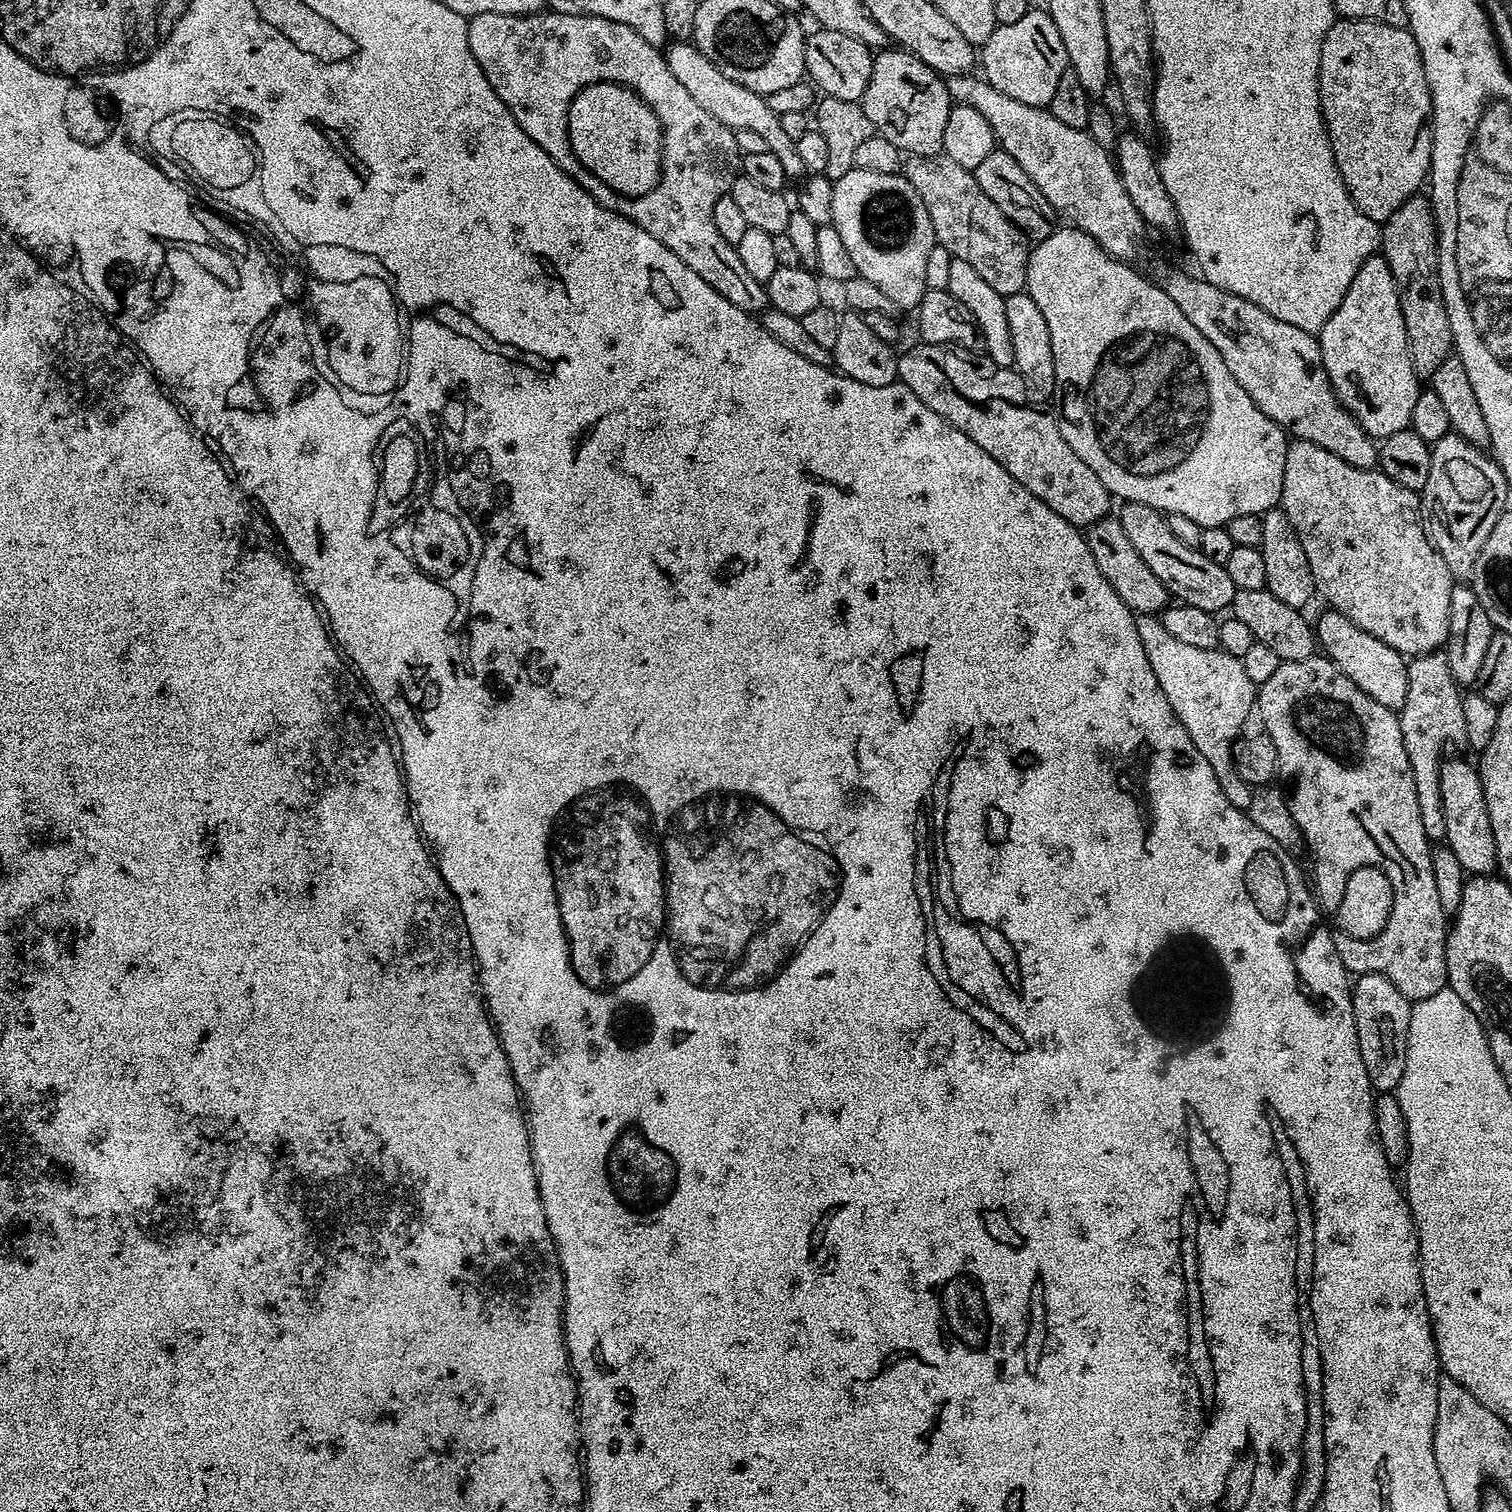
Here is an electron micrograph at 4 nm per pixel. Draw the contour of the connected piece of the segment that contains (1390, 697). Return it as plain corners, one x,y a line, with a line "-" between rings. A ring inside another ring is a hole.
1324,610
1317,620
1314,620
1314,631
1323,655
1327,656
1333,664
1358,686
1374,702
1382,702
1382,706
1399,710
1406,702
1406,690
1408,689
1408,666
1405,657
1401,656
1386,642
1378,642
1374,634
1366,634
1350,618
1335,610

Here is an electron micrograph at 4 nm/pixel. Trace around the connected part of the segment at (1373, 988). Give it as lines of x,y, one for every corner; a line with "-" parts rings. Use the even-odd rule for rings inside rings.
1360,974
1352,984
1352,1005
1358,1046
1362,1050
1362,1062
1373,1089
1380,1094
1395,1093
1398,1082
1402,1082
1402,1070
1406,1070
1412,1004
1400,993
1398,986
1390,982
1390,978
1382,974

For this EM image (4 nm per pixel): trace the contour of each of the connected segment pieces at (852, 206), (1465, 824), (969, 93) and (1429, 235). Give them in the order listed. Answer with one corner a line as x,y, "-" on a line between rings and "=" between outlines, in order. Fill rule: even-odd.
857,167
852,168
846,174
842,174
842,178
838,178
833,183
832,189
834,190
834,206
832,207
831,225
838,230
838,235
842,238
846,250
850,253
850,258
854,258
856,275
866,278
866,282
874,282
874,286
878,286
878,290
882,290
882,294
886,294
886,298
890,298
893,309
919,309
922,298
929,289
926,282
926,262
930,255
930,250
937,242
934,226
930,222
930,214
926,214
926,202
922,202
922,198
918,198
918,190
914,190
914,186
908,181
907,176
903,174
874,174
874,170
862,170
=
1445,759
1440,766
1440,789
1442,790
1444,817
1446,818
1446,847
1454,850
1465,873
1487,876
1497,871
1496,843
1490,826
1490,814
1486,810
1486,798
1482,790
1480,773
1464,760
=
976,74
966,76
949,76
946,83
948,85
948,95
952,97
956,104
969,104
974,106
990,122
990,130
994,130
997,145
1026,174
1030,174
1030,182
1046,194
1046,202
1064,219
1071,222
1075,227
1081,228
1090,238
1094,238
1111,256
1117,260
1125,262
1135,261
1136,251
1140,248
1140,243
1144,240
1146,225
1144,219
1134,210
1134,202
1130,202
1130,194
1126,194
1126,186
1122,186
1120,171
1116,168
1116,162
1113,153
1109,149
1098,146
1094,138
1088,135
1083,128
1074,126
1065,126
1063,122
1058,122
1054,114
1047,108
1035,108
1026,106
1026,102
1014,102
1014,98
1002,94
1002,90
994,90
987,80
=
1427,195
1411,196
1388,220
1383,221
1380,234
1380,248
1384,260
1390,266
1390,274
1396,283
1402,306
1402,318
1406,322
1406,338
1408,339
1408,353
1410,362
1414,366
1416,375
1421,378
1431,378
1434,370
1446,362
1448,356
1453,355
1454,345
1450,330
1450,314
1446,314
1446,302
1442,298
1440,285
1440,271
1438,270
1438,254
1436,253
1436,216
1432,212
1432,201

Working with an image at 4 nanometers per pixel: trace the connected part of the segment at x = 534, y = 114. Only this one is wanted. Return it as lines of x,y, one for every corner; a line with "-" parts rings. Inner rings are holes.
551,10
533,12
530,16
478,14
468,20
468,41
470,42
470,54
474,54
474,62
478,62
478,66
482,66
482,74
486,74
486,82
490,82
494,94
498,94
498,98
502,98
506,110
510,110
510,114
514,114
514,122
518,122
518,126
522,126
522,130
526,130
526,134
530,138
534,138
534,142
538,142
538,146
542,146
542,150
546,150
546,154
550,154
550,158
554,158
557,166
570,178
574,178
574,182
578,182
582,186
582,190
586,190
586,194
590,194
590,198
594,198
594,202
598,202
603,208
609,208
612,212
619,212
620,215
631,218
638,226
642,226
642,230
646,230
646,234
654,234
654,238
658,238
658,242
662,242
666,246
666,250
678,254
678,258
682,258
682,262
686,262
686,266
690,266
690,270
694,270
694,274
698,274
698,278
702,278
702,282
710,282
710,286
714,286
714,290
718,290
718,294
722,294
722,298
726,298
734,306
738,306
738,310
749,314
760,314
769,307
767,287
760,284
758,278
753,278
747,272
738,259
734,245
726,242
726,238
722,238
722,234
718,234
718,229
714,226
714,202
718,202
718,198
731,193
732,183
736,181
742,168
742,153
736,141
735,131
727,128
722,122
718,122
718,118
714,118
714,114
702,110
702,106
698,106
698,102
694,102
694,97
683,88
682,82
678,82
678,78
674,78
674,74
670,74
668,63
664,60
664,52
657,45
646,42
646,38
642,38
637,32
630,30
630,26
622,26
622,22
610,22
606,18
597,16
566,14
-
602,80
611,84
625,84
633,92
638,93
648,103
650,110
654,110
660,123
660,181
641,196
619,196
617,192
610,190
610,186
606,186
601,180
594,178
594,174
590,174
590,170
586,170
586,166
582,166
582,162
572,153
572,147
568,141
568,111
572,100
582,88
588,88
591,84
598,84

